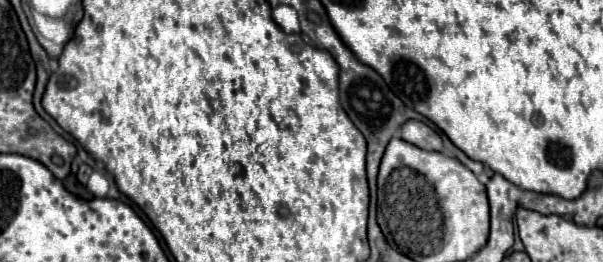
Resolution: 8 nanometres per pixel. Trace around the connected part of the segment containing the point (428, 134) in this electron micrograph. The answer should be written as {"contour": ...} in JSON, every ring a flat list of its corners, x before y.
{"contour":[[408,121,402,125,400,135,404,141,420,147,420,149,428,149,428,151,442,151,442,137,430,129,428,125,424,125,422,121]]}

